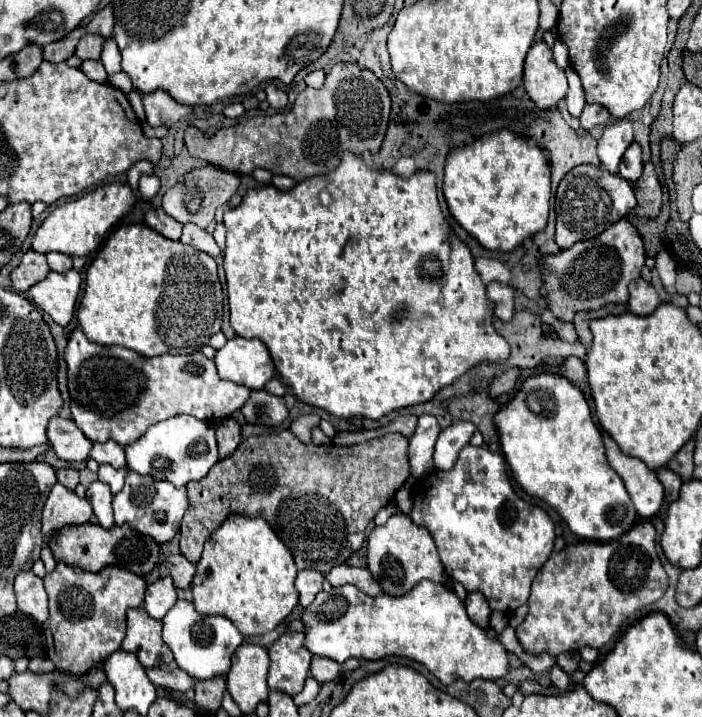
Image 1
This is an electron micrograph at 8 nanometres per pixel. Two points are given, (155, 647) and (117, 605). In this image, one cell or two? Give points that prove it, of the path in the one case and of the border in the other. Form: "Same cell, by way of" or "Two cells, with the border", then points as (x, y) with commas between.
Two cells, with the border (120, 649), (121, 644), (125, 639), (127, 631), (127, 610), (131, 608), (140, 608), (144, 606)

